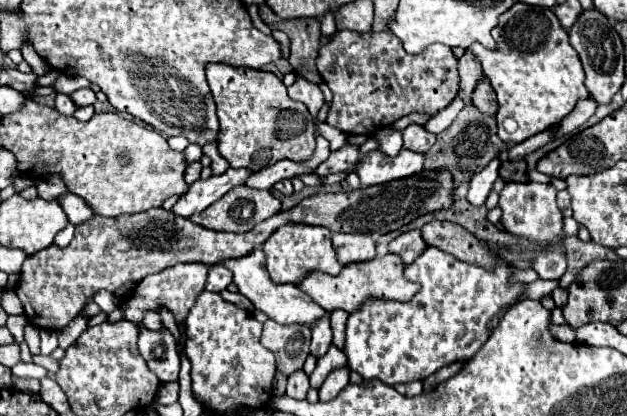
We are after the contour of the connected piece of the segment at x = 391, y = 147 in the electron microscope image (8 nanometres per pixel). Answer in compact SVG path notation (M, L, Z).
M391 127L387 129L381 129L379 135L375 137L379 141L379 151L383 151L385 155L393 157L397 155L397 151L401 151L401 145L403 145L403 139L401 139L401 131L393 131Z

